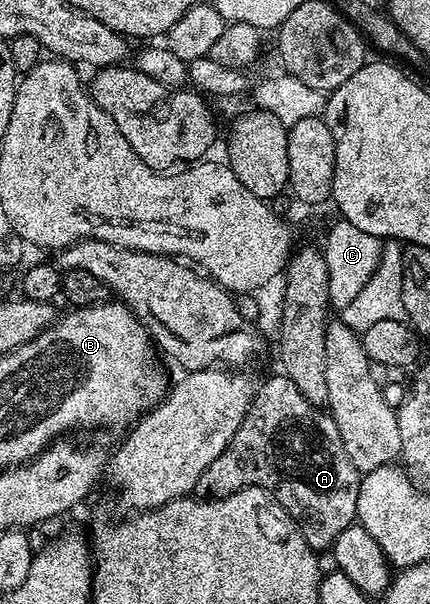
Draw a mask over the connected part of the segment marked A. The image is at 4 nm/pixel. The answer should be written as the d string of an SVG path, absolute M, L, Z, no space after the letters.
M277 373L273 379L259 384L252 399L252 408L246 413L242 425L238 425L236 438L228 444L222 458L207 467L198 477L195 494L200 497L219 497L225 494L223 479L232 485L244 485L249 480L257 486L266 488L277 503L286 508L289 515L300 526L301 533L312 546L312 550L321 553L329 550L338 541L342 529L353 526L357 522L356 506L360 492L362 472L350 461L350 453L346 453L346 445L342 445L342 437L338 433L338 425L332 420L331 414L321 413L306 401L298 391L294 381L283 373Z

